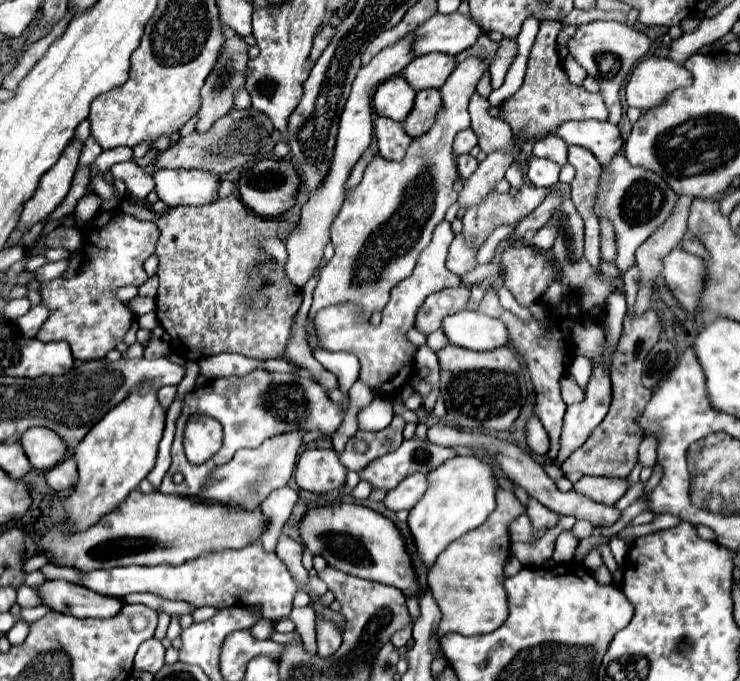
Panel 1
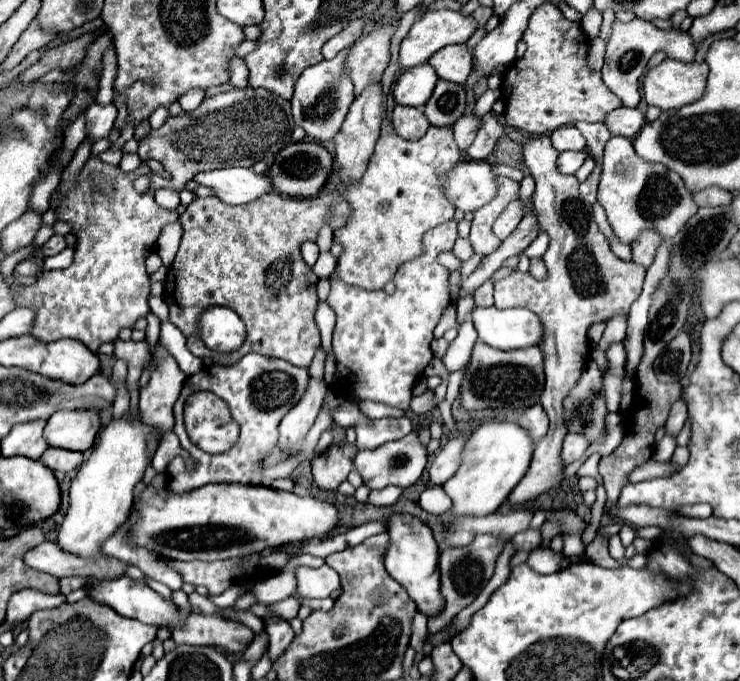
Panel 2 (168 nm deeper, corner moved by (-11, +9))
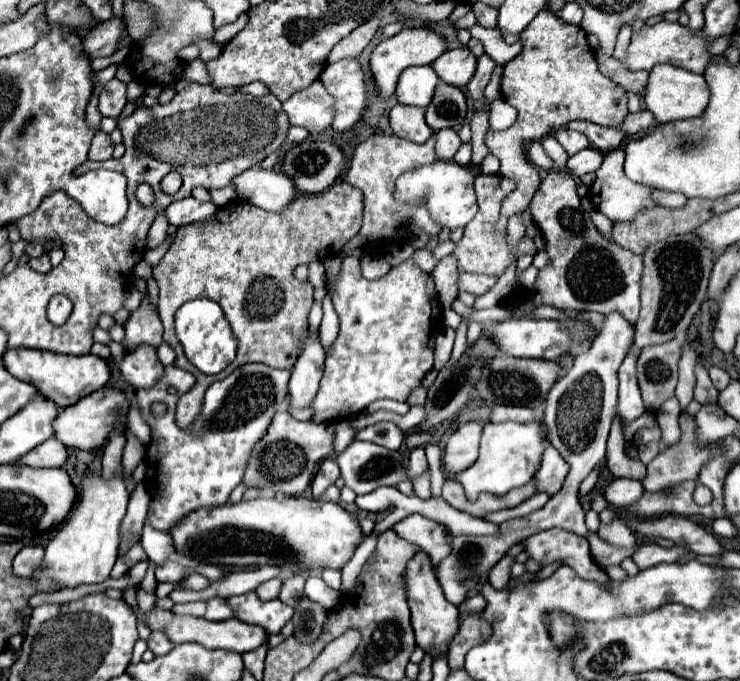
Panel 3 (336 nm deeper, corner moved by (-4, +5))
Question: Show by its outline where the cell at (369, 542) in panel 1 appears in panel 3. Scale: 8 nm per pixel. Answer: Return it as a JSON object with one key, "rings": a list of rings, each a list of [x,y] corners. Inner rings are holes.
{"rings":[[[419,551],[415,557],[409,559],[407,567],[405,567],[405,591],[407,591],[407,603],[411,609],[411,627],[415,631],[415,641],[421,649],[425,649],[427,653],[431,653],[433,657],[443,655],[445,653],[445,645],[449,645],[449,637],[453,637],[453,633],[457,633],[457,617],[459,611],[455,605],[449,605],[443,597],[441,585],[435,577],[431,559],[427,557],[427,553]]]}

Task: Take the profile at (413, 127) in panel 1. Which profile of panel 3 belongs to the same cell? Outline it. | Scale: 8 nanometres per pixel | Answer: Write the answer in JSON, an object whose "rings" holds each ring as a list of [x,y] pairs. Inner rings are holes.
{"rings":[[[439,83],[433,95],[433,101],[427,107],[425,121],[433,131],[445,127],[457,127],[467,115],[467,101],[459,87]]]}

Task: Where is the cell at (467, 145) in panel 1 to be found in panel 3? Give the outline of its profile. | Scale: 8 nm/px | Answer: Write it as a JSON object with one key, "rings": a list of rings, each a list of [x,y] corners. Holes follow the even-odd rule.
{"rings":[[[441,129],[435,133],[435,141],[437,141],[437,155],[441,161],[451,161],[453,155],[459,151],[459,147],[463,145],[463,141],[459,139],[455,129]]]}

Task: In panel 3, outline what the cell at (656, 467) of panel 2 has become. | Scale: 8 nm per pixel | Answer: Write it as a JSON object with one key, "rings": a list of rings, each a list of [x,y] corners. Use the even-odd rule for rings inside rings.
{"rings":[[[679,417],[681,423],[681,441],[673,447],[667,447],[659,453],[649,465],[647,475],[641,479],[645,491],[661,491],[669,485],[693,479],[701,465],[711,457],[711,451],[717,451],[717,443],[703,449],[695,447],[695,423],[693,417]]]}

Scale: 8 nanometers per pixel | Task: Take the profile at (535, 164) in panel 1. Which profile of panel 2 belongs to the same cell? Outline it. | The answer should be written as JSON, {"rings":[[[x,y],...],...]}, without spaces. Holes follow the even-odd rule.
{"rings":[[[564,151],[558,157],[558,171],[574,175],[582,167],[582,163],[586,161],[586,157],[588,157],[586,151]]]}

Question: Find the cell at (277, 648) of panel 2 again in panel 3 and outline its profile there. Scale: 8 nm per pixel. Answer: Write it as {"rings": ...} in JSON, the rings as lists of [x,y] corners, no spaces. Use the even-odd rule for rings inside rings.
{"rings":[[[245,593],[245,595],[232,596],[227,599],[227,603],[235,609],[237,617],[245,623],[251,623],[251,625],[261,625],[269,635],[275,635],[283,629],[283,625],[293,617],[293,609],[289,609],[287,605],[283,605],[279,599],[273,599],[273,601],[259,601],[255,593]]]}

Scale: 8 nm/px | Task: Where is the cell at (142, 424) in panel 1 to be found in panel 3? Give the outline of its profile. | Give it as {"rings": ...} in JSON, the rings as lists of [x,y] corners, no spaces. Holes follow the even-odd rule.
{"rings":[[[87,471],[87,475],[81,479],[77,501],[67,521],[45,547],[45,569],[33,575],[33,579],[37,579],[39,593],[51,593],[53,583],[57,583],[57,589],[63,589],[77,587],[81,583],[103,583],[109,577],[119,551],[119,529],[125,517],[127,499],[129,491],[121,477],[105,479],[101,471]]]}

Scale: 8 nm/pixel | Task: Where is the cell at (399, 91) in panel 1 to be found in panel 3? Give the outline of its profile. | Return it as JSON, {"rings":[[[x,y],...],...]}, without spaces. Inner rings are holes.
{"rings":[[[409,67],[401,73],[395,97],[401,105],[427,107],[433,99],[433,89],[439,77],[431,67]]]}

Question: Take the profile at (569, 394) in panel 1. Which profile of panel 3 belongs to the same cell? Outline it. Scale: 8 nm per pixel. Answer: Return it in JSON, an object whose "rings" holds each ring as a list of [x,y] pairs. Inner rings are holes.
{"rings":[[[615,415],[613,425],[611,425],[611,435],[607,443],[607,467],[615,477],[631,477],[639,479],[645,475],[645,465],[637,463],[635,459],[629,459],[625,455],[625,439],[623,439],[623,429],[621,421]]]}

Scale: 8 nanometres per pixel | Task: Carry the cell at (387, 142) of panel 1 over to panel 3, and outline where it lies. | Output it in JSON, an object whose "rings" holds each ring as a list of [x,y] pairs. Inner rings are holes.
{"rings":[[[395,105],[389,113],[389,123],[397,137],[403,137],[413,143],[423,143],[433,135],[433,129],[425,125],[425,109]]]}

